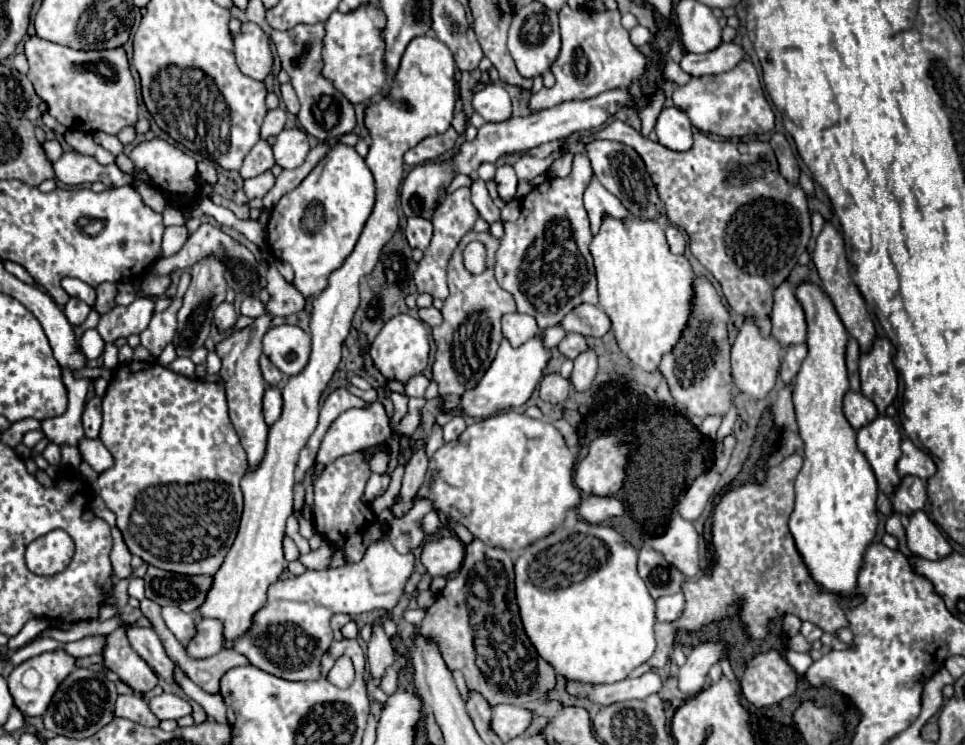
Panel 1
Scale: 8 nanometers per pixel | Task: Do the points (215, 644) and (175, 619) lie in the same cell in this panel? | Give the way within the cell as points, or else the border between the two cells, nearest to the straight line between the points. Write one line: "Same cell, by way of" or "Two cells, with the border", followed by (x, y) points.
Two cells, with the border (186, 649), (192, 643), (192, 640), (196, 637), (198, 618)

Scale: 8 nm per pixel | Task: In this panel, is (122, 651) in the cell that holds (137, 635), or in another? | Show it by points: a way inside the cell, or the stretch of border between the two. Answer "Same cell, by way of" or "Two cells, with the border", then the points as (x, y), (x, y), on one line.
Two cells, with the border (123, 626), (133, 651), (136, 651), (142, 660), (145, 660), (145, 663), (152, 668), (158, 677)

